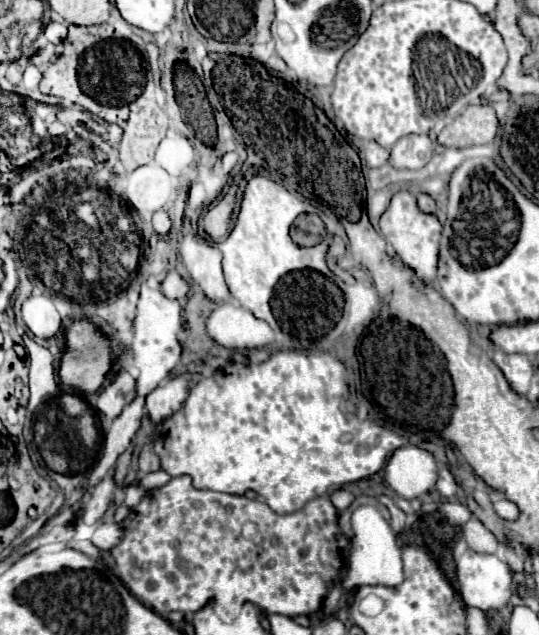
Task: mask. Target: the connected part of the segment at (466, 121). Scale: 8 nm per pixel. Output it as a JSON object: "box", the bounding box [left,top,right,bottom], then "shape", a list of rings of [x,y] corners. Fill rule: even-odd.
{"box":[438,106,498,148],"shape":[[[468,106],[440,134],[438,142],[448,148],[468,148],[488,144],[498,132],[496,112],[490,106]]]}

